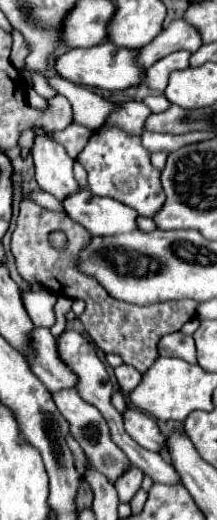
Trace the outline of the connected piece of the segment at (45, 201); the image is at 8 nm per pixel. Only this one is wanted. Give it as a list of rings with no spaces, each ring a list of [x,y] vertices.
[[[43,191],[32,192],[28,194],[27,197],[23,194],[23,199],[31,199],[35,201],[41,207],[45,207],[45,209],[49,209],[51,211],[64,211],[62,203],[59,202],[56,198],[54,198],[49,193]]]

